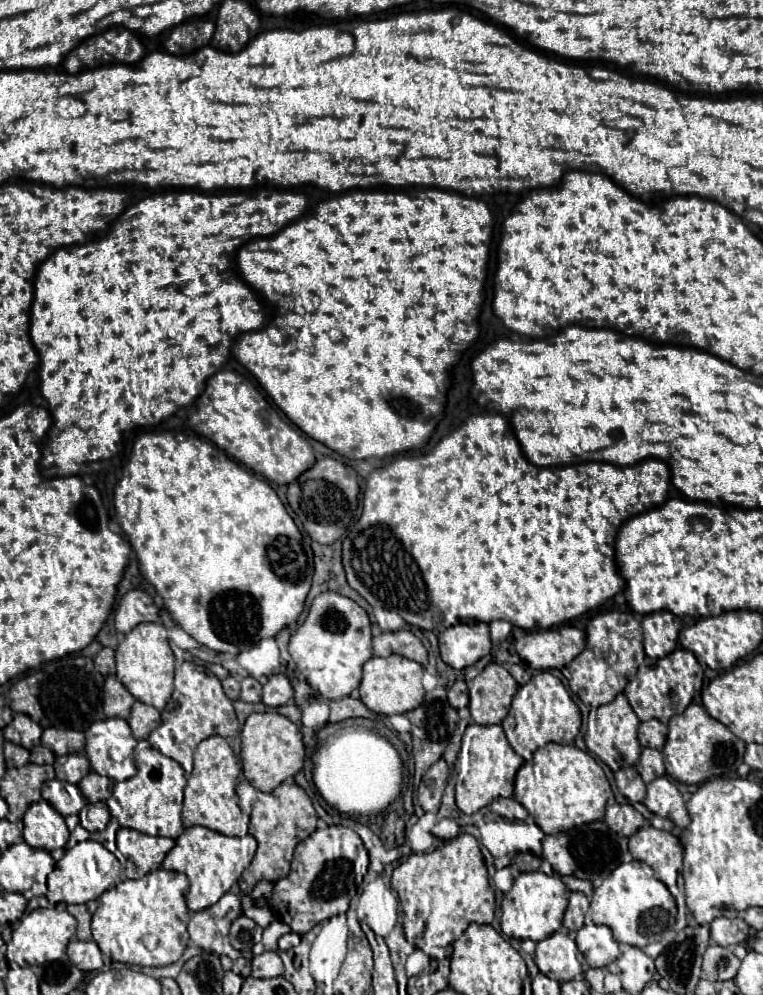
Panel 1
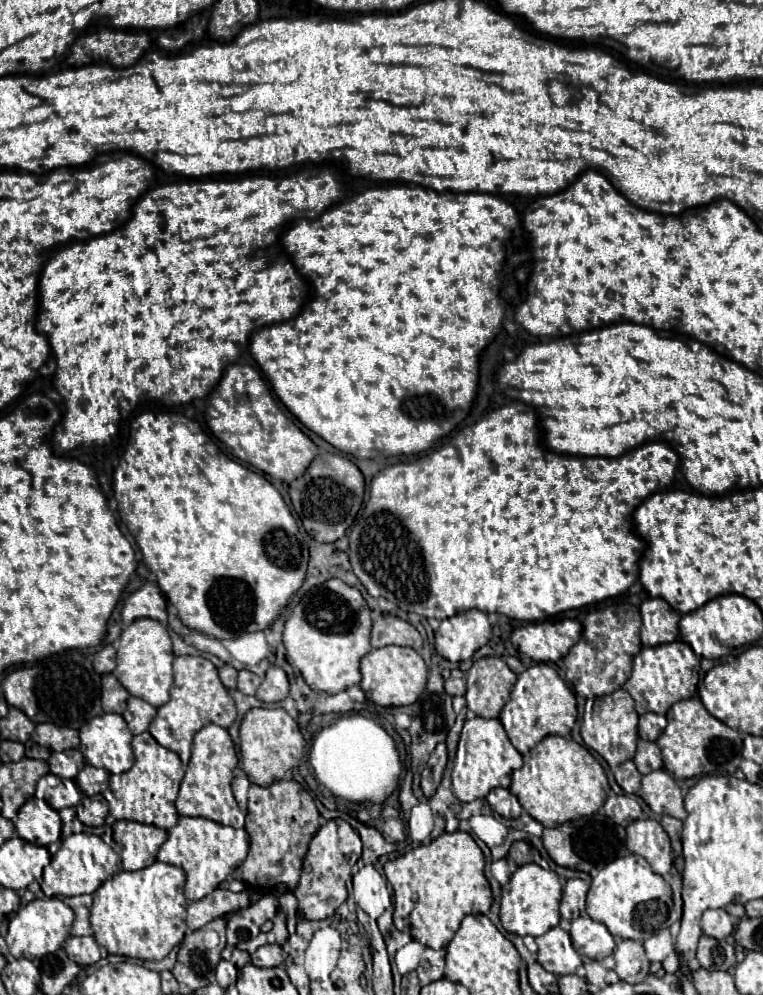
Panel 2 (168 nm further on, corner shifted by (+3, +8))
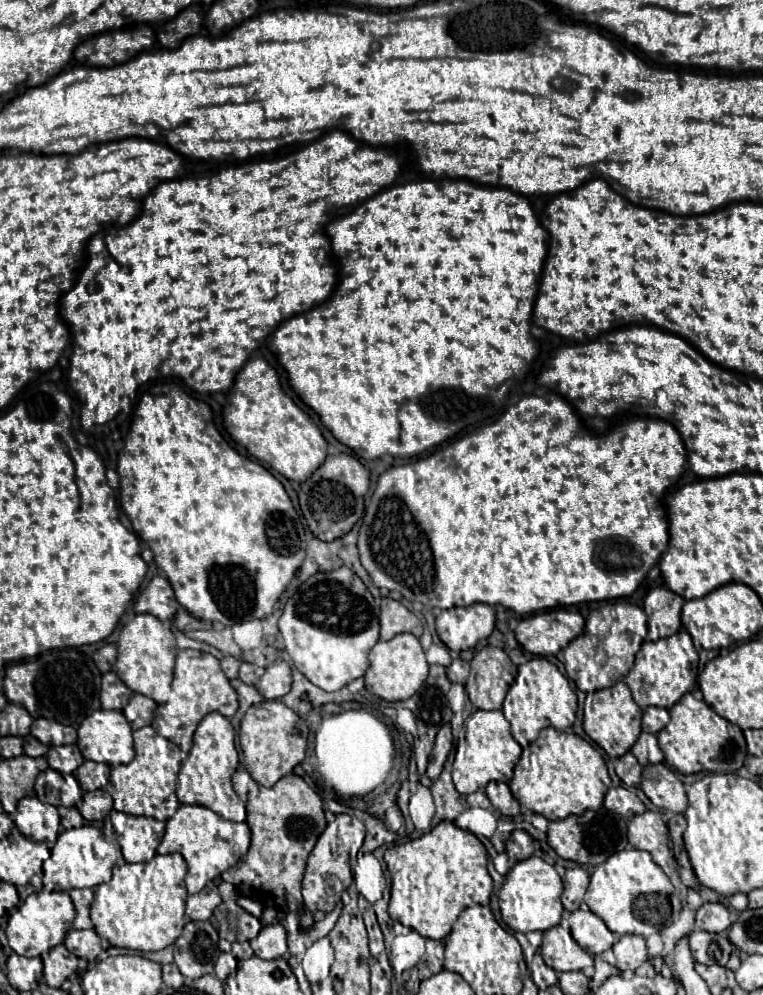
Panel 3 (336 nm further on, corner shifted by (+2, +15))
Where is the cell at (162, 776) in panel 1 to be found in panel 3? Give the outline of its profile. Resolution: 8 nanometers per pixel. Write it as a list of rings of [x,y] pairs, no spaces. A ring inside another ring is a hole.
[[[145,726],[133,732],[135,738],[135,760],[127,766],[115,766],[110,772],[110,780],[105,791],[113,798],[113,808],[133,816],[151,816],[157,820],[169,820],[177,808],[179,800],[175,796],[177,774],[181,770],[181,750],[173,742],[157,734],[155,728]]]

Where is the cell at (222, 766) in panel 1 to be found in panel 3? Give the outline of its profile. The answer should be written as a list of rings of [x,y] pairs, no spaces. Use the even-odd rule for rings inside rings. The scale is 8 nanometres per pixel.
[[[219,712],[207,714],[197,726],[193,748],[189,750],[189,756],[179,770],[179,782],[177,782],[179,802],[205,806],[217,812],[219,816],[223,816],[225,820],[245,822],[245,804],[239,800],[231,784],[231,776],[235,774],[237,764],[239,764],[239,756],[235,750],[233,726]]]

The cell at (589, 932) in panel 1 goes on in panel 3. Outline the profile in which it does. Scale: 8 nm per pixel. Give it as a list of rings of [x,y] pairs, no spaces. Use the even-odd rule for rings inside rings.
[[[585,904],[571,914],[569,926],[571,926],[571,936],[575,938],[575,942],[585,952],[589,952],[593,956],[609,950],[613,946],[613,942],[615,942],[613,932]]]

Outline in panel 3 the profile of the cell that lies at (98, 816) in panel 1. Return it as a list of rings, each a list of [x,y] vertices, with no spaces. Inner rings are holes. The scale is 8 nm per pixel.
[[[93,790],[93,792],[85,792],[83,802],[79,806],[79,812],[85,820],[93,822],[93,820],[103,820],[109,812],[113,810],[113,798],[109,792],[105,790]]]

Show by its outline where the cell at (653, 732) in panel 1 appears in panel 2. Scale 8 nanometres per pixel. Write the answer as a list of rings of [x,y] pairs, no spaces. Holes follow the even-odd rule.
[[[644,713],[640,715],[640,725],[638,725],[638,735],[648,741],[656,741],[660,733],[666,727],[666,717],[656,715],[656,713]]]

